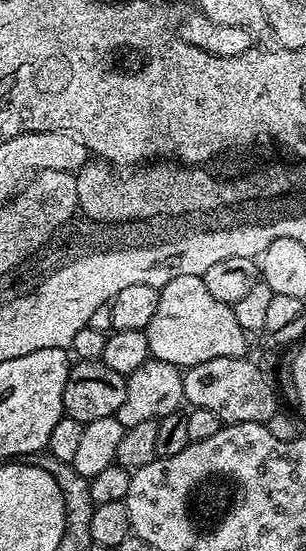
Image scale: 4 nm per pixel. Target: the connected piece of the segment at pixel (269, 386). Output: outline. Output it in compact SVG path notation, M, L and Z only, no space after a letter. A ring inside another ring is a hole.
M214 357L214 361L202 361L197 367L187 368L183 380L187 398L192 398L192 407L219 409L225 416L232 415L228 417L237 423L267 424L281 406L275 382L262 373L257 360L252 357Z

